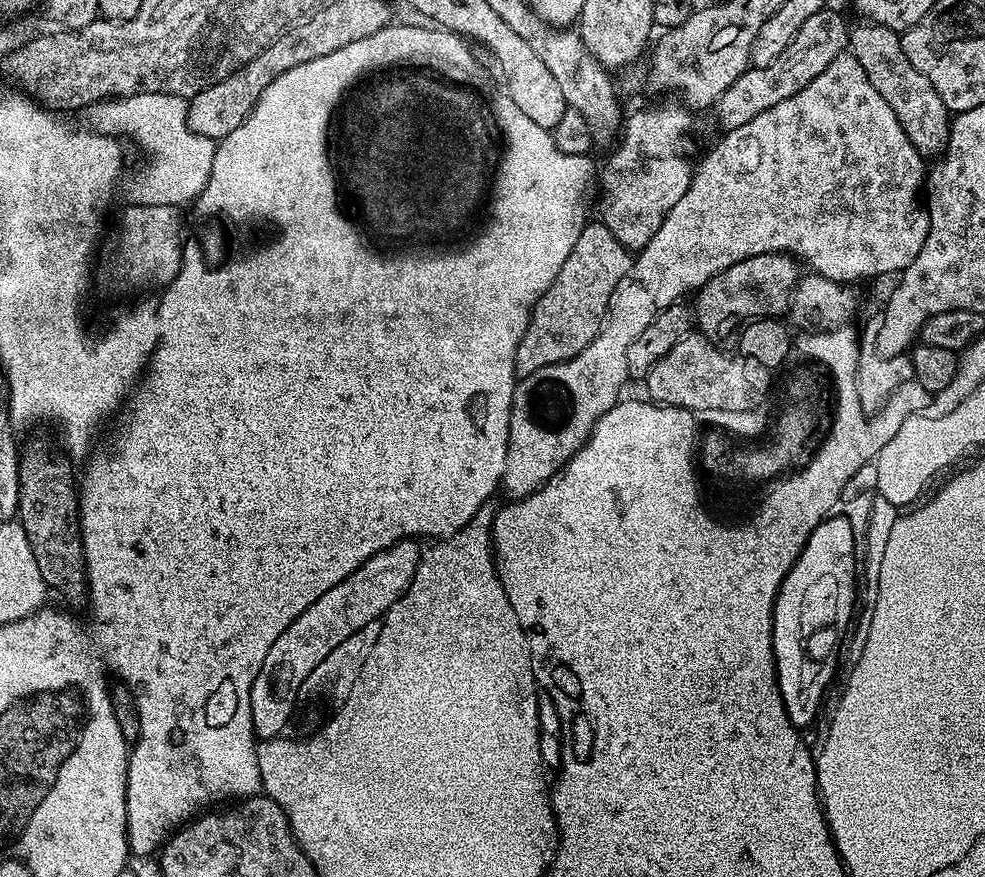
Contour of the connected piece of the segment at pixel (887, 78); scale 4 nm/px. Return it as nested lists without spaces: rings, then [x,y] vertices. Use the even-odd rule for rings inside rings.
[[[869,22],[856,25],[849,31],[848,51],[857,58],[872,88],[878,91],[902,127],[903,133],[910,140],[921,157],[935,157],[948,143],[948,125],[950,113],[938,97],[937,91],[930,85],[920,70],[911,65],[902,50],[899,33],[884,26]]]

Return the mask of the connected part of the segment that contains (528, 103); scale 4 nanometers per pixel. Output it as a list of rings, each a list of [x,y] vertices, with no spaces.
[[[507,24],[502,28],[502,32],[488,32],[488,34],[476,32],[474,38],[486,40],[490,46],[494,46],[496,55],[501,60],[500,66],[506,70],[506,76],[508,76],[507,86],[515,98],[514,110],[529,124],[553,131],[562,120],[562,114],[568,111],[568,107],[558,82],[554,81],[554,76],[550,74],[550,70],[546,69],[546,64],[538,58],[538,54]]]

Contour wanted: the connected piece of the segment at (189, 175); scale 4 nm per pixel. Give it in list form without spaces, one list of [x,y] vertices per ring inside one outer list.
[[[138,94],[109,98],[89,105],[85,111],[87,125],[95,132],[117,138],[131,138],[150,155],[150,164],[143,170],[142,179],[134,184],[137,205],[166,205],[179,207],[200,196],[213,170],[215,141],[196,135],[188,124],[187,101],[166,94]]]

